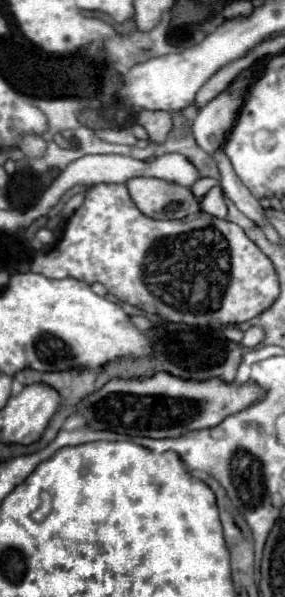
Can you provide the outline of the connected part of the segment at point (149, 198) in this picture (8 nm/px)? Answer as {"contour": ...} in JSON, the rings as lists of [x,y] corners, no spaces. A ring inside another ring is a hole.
{"contour":[[[137,176],[125,184],[131,200],[149,218],[175,220],[199,210],[199,200],[191,194],[191,190],[175,182]]]}

